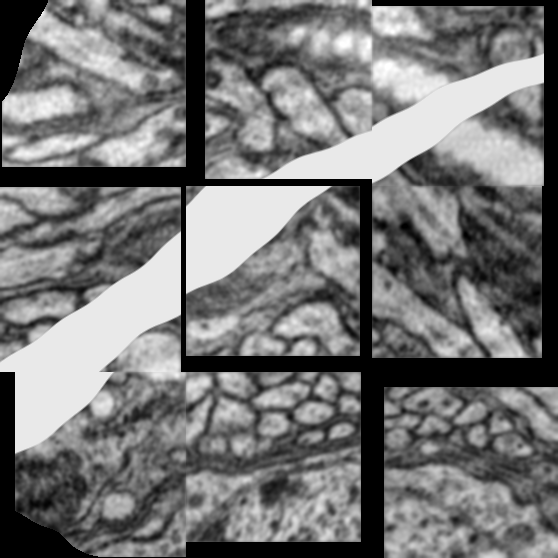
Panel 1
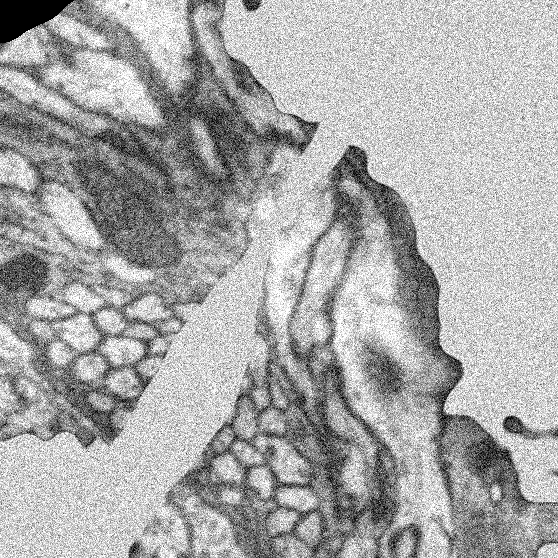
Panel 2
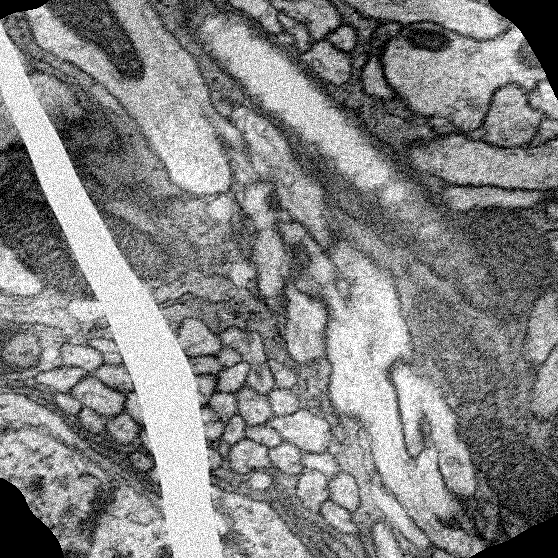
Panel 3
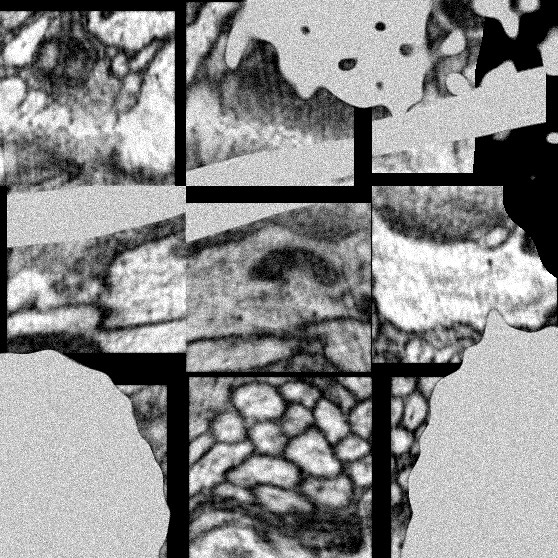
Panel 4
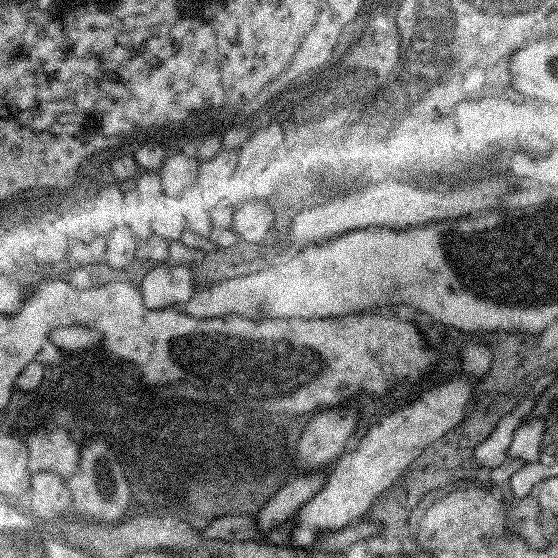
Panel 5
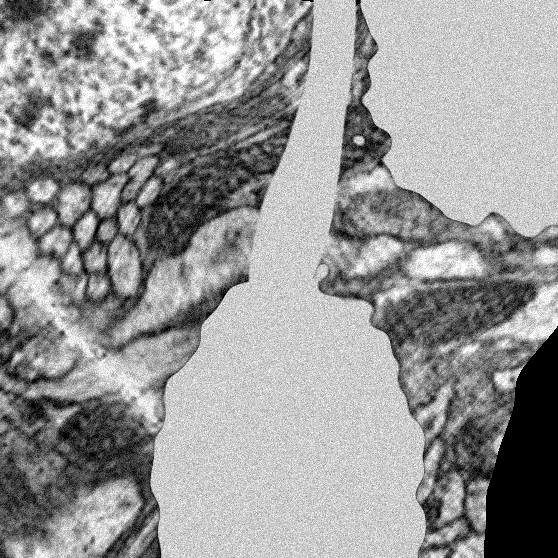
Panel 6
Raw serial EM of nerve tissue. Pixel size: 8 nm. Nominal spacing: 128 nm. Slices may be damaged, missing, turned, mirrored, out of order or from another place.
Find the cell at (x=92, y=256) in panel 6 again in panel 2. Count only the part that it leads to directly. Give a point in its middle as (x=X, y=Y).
(x=140, y=329)

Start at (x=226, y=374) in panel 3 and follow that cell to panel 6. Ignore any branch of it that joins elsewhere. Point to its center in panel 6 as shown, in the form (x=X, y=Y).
(x=73, y=261)

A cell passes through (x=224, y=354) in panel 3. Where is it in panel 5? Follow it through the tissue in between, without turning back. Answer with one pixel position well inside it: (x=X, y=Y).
(x=224, y=238)

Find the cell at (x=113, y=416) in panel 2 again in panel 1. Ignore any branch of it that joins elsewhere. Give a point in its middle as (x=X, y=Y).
(x=340, y=430)

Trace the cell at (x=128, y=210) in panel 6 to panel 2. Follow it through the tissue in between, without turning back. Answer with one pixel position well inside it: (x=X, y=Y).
(x=115, y=296)

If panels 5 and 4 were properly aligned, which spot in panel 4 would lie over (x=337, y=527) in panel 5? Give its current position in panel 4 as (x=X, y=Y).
(x=164, y=57)

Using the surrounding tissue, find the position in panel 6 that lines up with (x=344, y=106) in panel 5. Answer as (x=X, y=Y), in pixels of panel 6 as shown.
(x=250, y=131)

